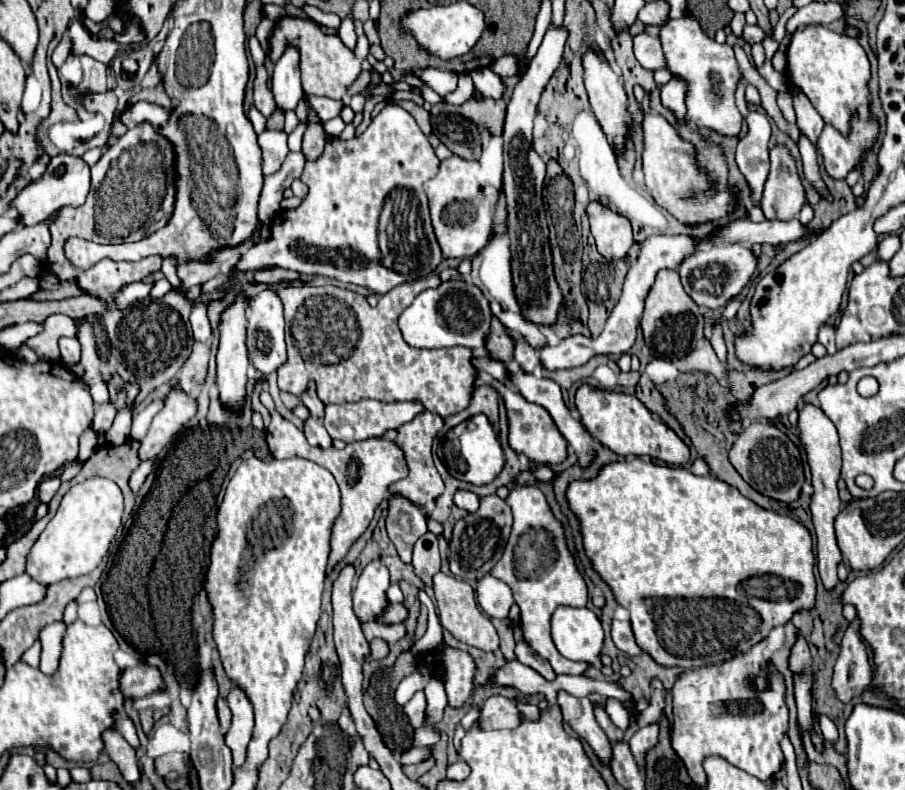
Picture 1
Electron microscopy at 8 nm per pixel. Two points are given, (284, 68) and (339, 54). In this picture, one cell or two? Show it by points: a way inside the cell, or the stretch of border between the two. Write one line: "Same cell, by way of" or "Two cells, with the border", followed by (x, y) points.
Two cells, with the border (274, 64), (289, 45), (294, 45), (298, 48), (298, 52), (300, 52), (302, 86), (305, 95)

